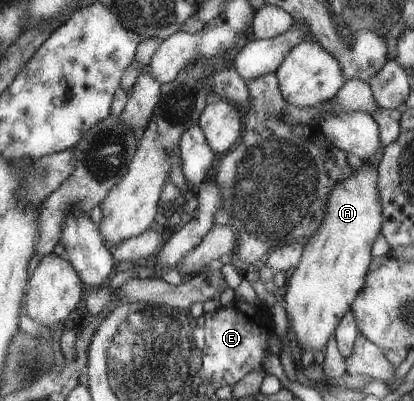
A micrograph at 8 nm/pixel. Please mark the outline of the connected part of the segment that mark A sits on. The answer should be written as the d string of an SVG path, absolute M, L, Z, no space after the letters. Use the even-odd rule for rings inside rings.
M375 160L363 163L359 169L353 170L348 179L335 184L327 197L326 212L319 223L317 231L311 238L303 242L302 254L297 266L288 273L285 286L284 301L281 305L286 312L286 318L293 326L295 341L308 346L315 352L324 348L329 335L335 330L339 319L350 308L355 296L362 290L373 257L369 253L371 244L382 226L382 204L376 191L378 166Z

